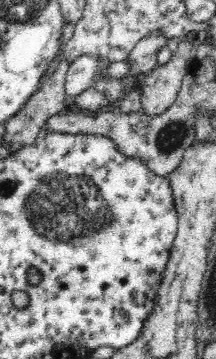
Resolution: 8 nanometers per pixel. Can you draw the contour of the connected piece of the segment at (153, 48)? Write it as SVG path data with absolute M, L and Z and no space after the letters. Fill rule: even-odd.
M158 31L151 32L147 37L140 39L125 59L128 63L128 76L133 74L138 76L156 67L157 53L166 45L167 39Z

